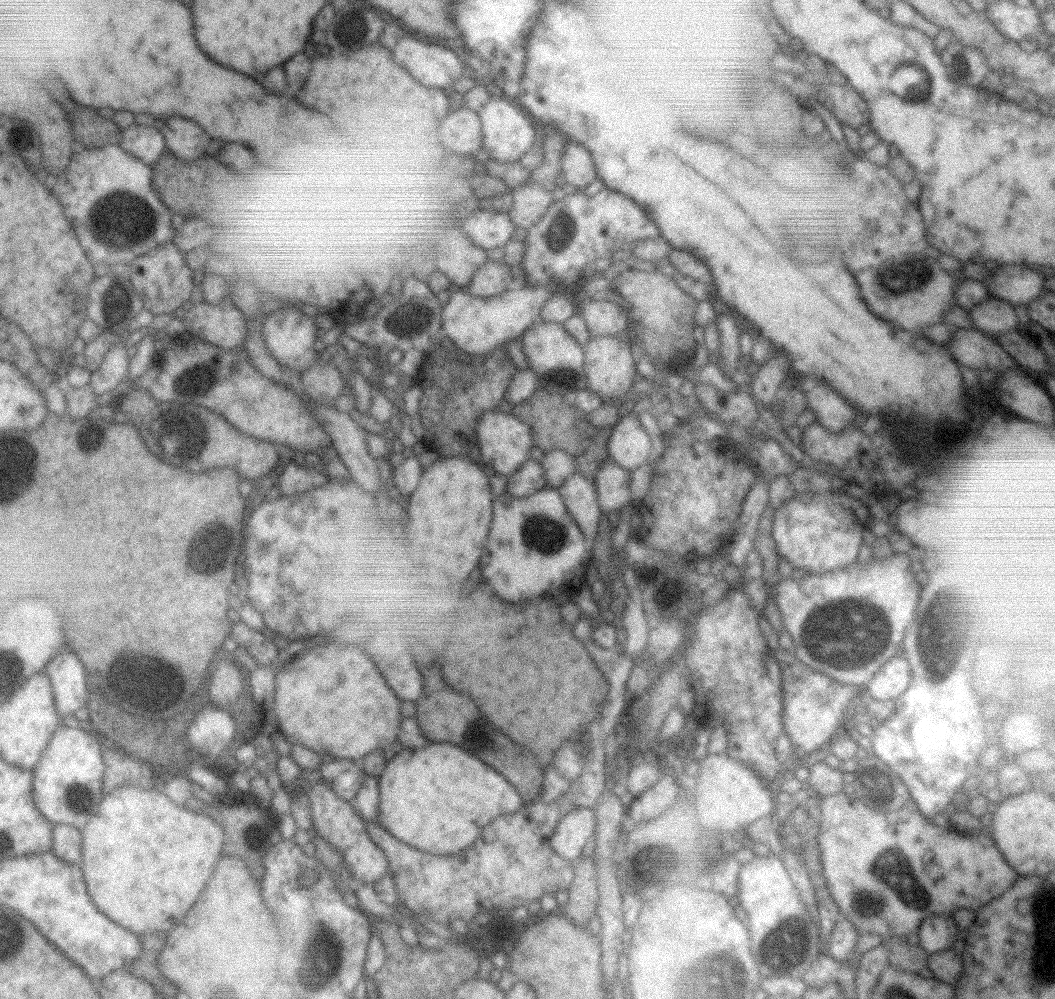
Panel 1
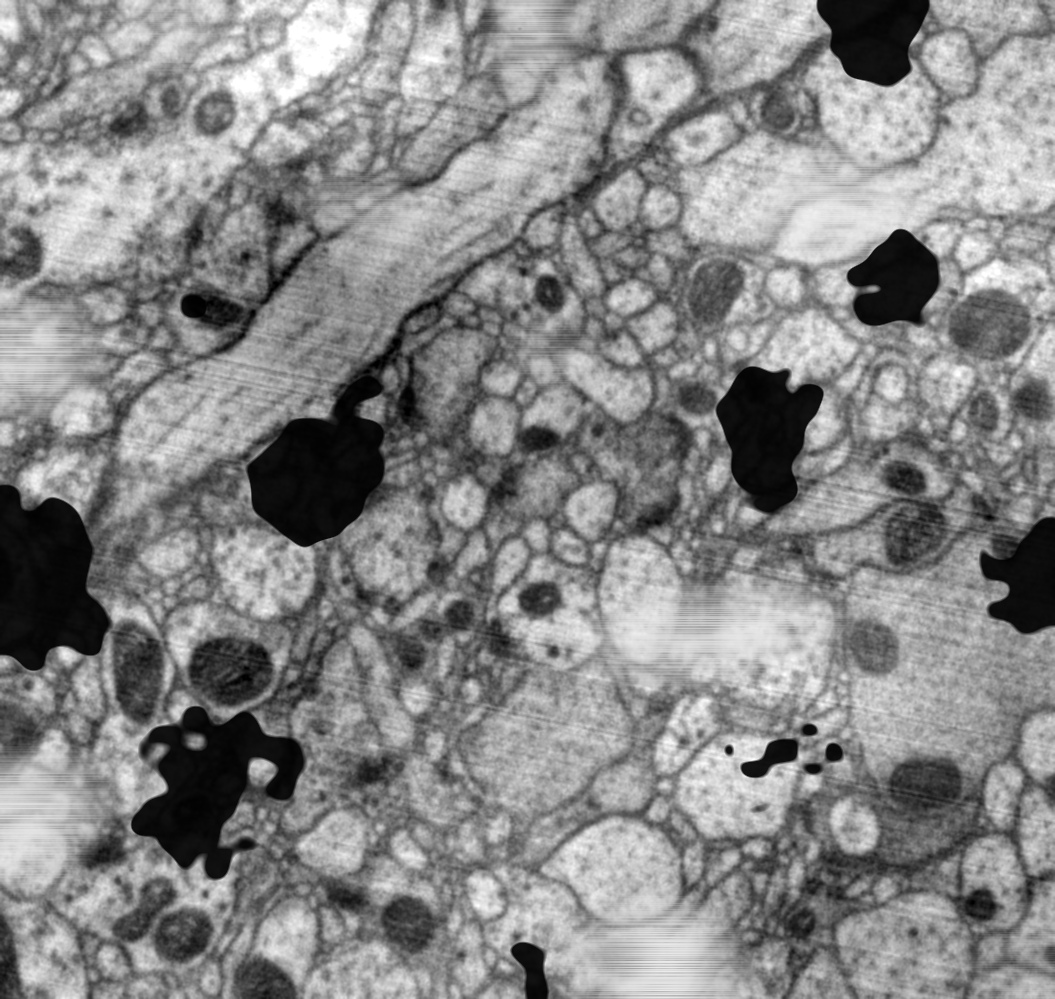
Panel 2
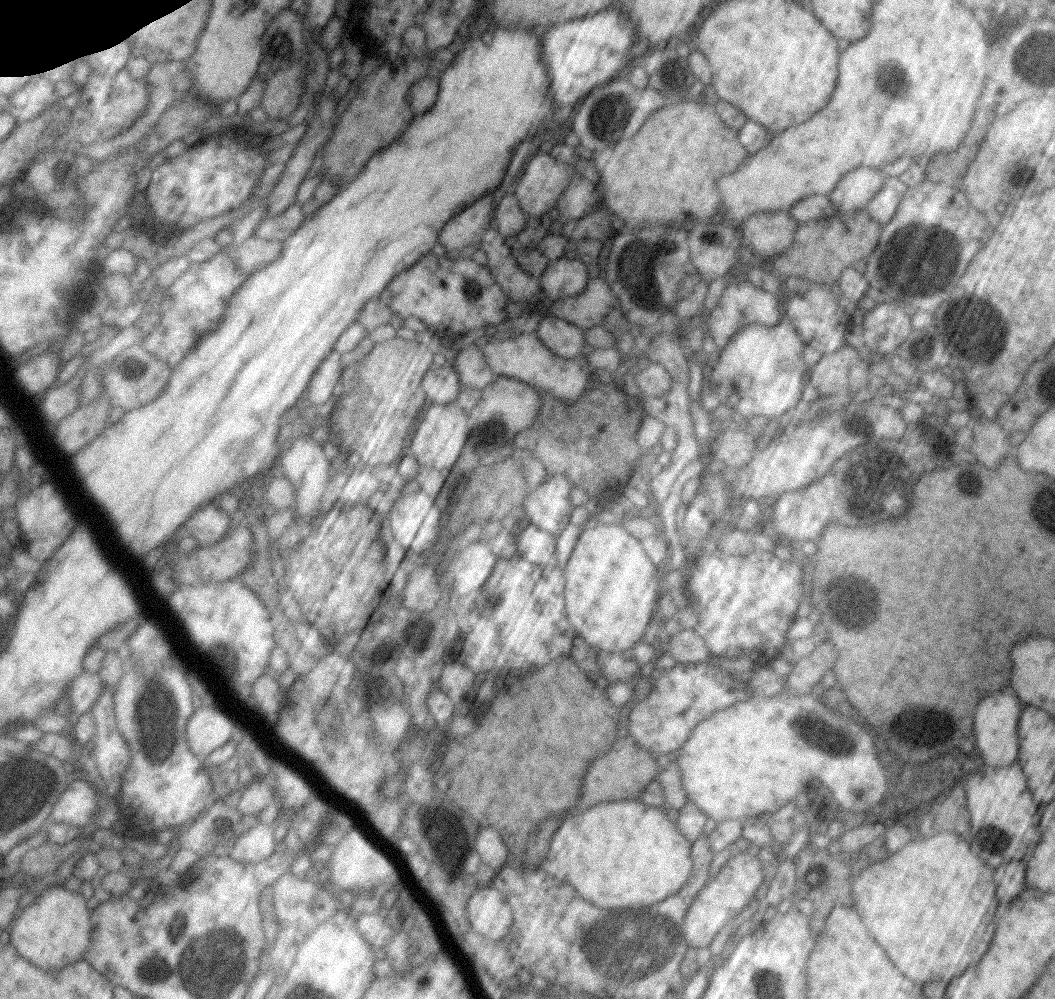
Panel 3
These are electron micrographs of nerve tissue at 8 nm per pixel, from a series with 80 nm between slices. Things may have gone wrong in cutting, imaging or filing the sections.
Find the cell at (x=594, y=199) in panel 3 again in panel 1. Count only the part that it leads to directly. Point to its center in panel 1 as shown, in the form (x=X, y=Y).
(x=461, y=133)

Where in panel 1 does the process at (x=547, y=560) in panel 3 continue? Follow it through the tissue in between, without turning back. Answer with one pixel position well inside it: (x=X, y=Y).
(x=530, y=478)

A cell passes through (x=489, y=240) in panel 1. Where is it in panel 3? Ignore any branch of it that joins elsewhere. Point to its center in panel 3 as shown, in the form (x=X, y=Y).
(x=563, y=278)

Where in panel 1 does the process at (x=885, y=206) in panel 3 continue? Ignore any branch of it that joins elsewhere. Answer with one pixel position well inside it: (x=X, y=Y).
(x=146, y=144)

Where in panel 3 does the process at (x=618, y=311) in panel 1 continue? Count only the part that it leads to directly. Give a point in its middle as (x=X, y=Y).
(x=441, y=385)

